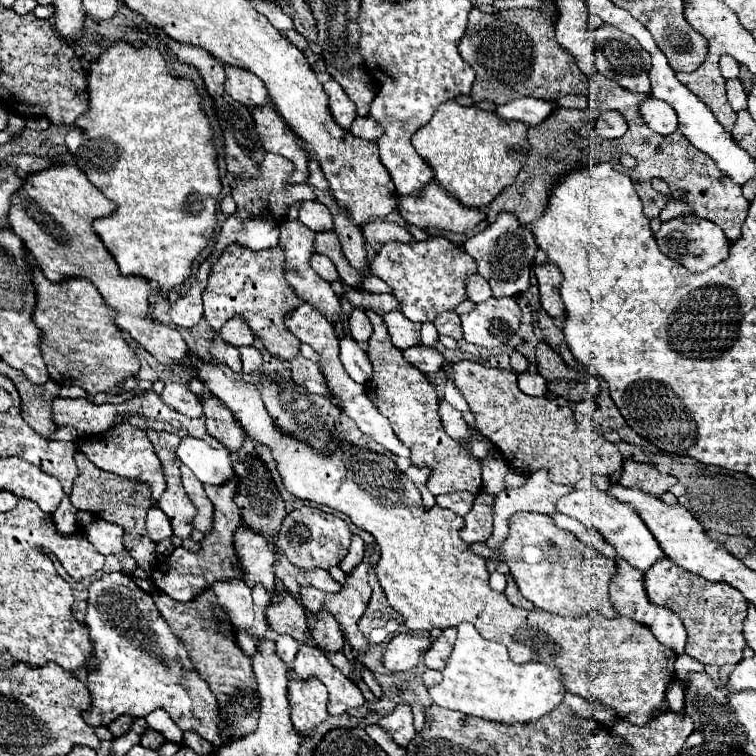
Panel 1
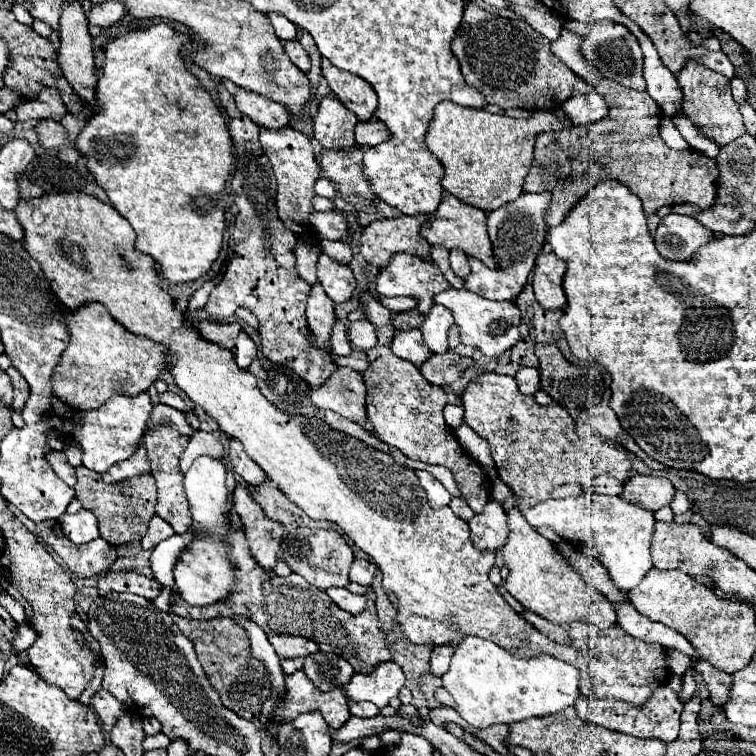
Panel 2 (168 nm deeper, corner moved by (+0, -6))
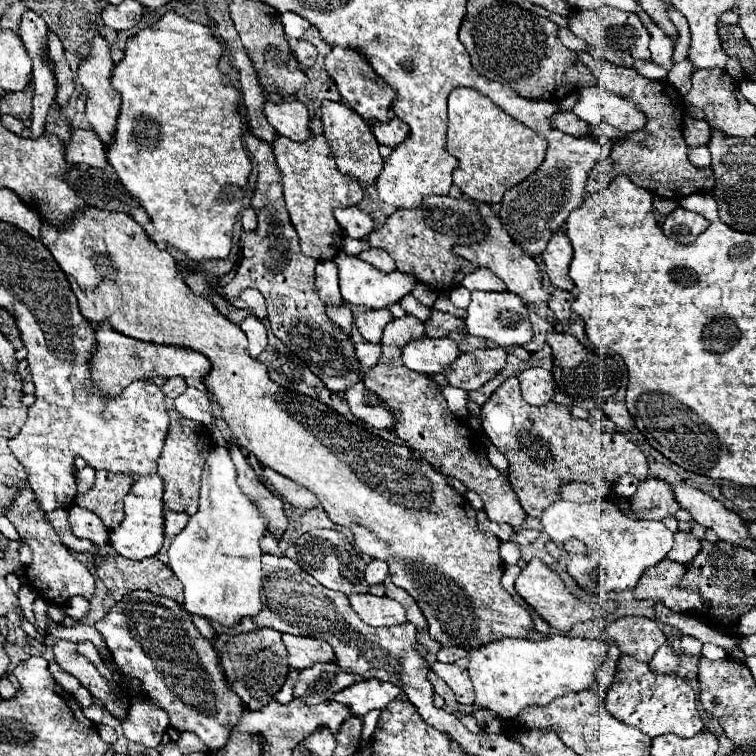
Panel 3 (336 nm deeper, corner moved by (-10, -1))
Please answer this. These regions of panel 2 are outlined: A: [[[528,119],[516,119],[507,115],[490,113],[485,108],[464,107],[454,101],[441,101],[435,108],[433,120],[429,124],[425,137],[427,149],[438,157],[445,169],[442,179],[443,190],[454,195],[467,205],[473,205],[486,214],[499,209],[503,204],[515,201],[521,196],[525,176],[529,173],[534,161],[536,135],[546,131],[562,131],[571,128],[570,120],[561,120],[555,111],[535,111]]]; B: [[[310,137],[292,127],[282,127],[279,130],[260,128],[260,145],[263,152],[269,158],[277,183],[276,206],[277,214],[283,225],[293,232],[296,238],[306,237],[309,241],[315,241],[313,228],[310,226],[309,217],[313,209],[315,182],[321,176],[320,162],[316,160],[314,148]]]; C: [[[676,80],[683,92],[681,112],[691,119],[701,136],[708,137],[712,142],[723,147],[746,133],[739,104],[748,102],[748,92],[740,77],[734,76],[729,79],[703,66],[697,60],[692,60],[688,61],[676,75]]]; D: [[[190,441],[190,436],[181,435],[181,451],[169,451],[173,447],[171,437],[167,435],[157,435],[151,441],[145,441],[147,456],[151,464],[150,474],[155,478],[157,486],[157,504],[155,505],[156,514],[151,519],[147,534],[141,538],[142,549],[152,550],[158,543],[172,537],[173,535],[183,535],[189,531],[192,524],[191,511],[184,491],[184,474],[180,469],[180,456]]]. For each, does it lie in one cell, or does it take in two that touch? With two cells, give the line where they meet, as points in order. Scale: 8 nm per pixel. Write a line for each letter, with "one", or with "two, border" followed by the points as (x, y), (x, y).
A: one
B: one
C: two, border (730, 79), (731, 95), (738, 104)
D: two, border (155, 514), (158, 514), (176, 533)

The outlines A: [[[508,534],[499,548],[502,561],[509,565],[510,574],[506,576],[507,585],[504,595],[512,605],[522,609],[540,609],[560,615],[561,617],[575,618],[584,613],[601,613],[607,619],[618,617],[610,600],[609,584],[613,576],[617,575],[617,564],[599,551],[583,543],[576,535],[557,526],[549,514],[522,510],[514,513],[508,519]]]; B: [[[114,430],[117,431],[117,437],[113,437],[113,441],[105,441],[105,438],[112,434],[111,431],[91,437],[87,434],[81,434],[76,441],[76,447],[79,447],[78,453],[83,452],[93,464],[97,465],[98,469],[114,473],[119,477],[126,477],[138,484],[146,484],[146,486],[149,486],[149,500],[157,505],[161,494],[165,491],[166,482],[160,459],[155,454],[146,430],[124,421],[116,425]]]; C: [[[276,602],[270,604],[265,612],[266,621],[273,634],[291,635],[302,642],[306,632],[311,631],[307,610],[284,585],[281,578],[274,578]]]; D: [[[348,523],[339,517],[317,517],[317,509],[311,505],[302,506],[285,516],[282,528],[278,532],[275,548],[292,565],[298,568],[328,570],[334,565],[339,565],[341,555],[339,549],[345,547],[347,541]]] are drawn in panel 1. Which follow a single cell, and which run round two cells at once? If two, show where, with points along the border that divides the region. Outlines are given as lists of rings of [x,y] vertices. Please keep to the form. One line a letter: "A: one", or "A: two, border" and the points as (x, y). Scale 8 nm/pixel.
A: two, border (510, 574), (518, 590), (536, 608)
B: one
C: one
D: one

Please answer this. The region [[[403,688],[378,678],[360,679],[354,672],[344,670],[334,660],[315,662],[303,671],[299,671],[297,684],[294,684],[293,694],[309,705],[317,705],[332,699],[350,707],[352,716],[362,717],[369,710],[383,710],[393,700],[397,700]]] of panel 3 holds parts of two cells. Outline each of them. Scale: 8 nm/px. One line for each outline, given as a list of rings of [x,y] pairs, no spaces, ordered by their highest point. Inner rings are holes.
[[[334,660],[315,662],[303,671],[299,671],[293,694],[309,705],[317,705],[332,699],[334,694],[342,692],[357,679],[360,679],[358,675],[344,670]]]
[[[378,678],[357,679],[354,684],[332,696],[333,701],[350,707],[352,716],[362,717],[369,710],[383,710],[393,700],[397,700],[403,688]]]

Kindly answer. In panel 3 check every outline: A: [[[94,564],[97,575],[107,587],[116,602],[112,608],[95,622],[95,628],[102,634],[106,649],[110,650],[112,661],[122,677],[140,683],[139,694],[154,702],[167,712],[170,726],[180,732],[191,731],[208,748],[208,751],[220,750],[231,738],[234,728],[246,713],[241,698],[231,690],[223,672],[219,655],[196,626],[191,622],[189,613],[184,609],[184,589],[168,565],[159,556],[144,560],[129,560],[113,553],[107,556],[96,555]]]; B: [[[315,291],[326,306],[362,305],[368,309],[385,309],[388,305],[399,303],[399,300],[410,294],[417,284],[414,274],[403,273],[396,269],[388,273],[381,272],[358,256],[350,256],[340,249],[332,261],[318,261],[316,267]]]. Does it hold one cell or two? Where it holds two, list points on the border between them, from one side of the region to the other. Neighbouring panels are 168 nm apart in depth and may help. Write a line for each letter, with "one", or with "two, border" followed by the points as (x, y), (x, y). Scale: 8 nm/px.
A: two, border (116, 601), (128, 591), (143, 589), (164, 595), (181, 605)
B: two, border (332, 260), (336, 266), (337, 284), (344, 303)

